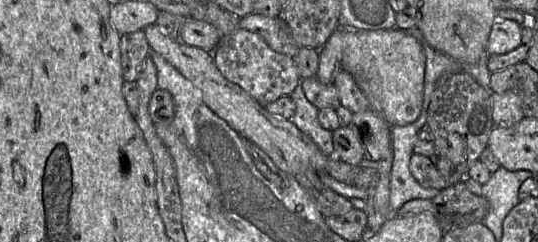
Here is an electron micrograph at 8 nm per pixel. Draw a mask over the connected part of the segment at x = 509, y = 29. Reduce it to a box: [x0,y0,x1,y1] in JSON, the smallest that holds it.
[486,18,521,56]

